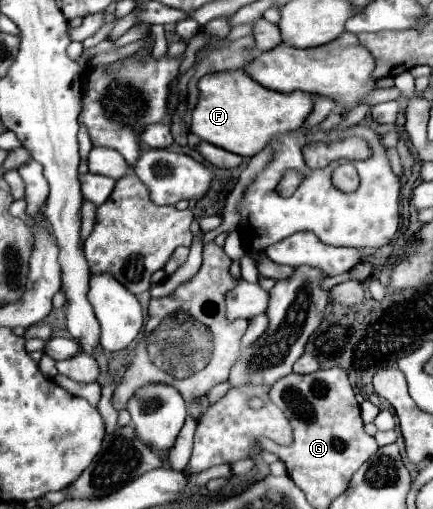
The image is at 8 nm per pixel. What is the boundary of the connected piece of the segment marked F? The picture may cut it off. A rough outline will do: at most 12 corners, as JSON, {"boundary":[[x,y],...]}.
{"boundary":[[206,74],[190,132],[252,158],[304,126],[306,92]]}

